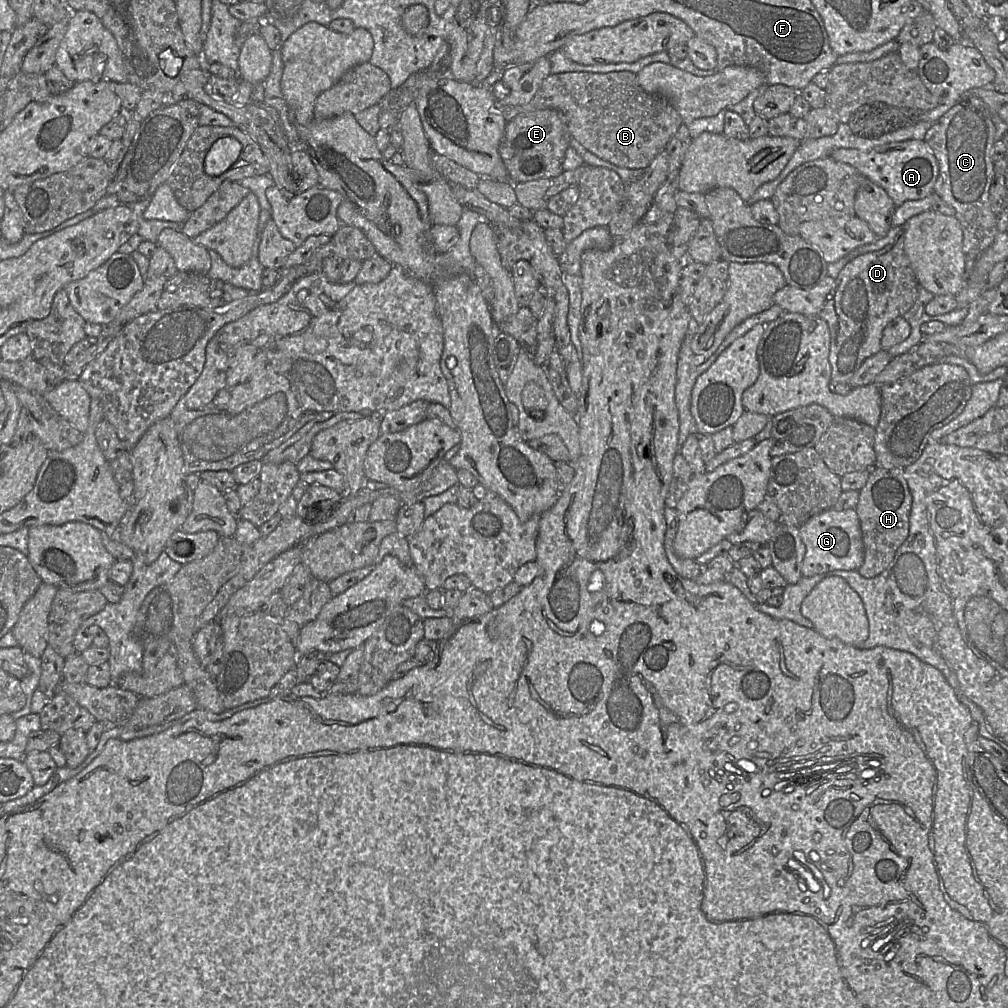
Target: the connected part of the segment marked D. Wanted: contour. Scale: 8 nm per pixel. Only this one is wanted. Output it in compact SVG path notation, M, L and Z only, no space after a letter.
M903 226L891 243L880 250L858 255L842 268L834 280L835 285L818 317L827 322L830 331L831 382L849 384L863 361L881 350L882 332L887 324L903 316L916 301L919 283L904 251Z

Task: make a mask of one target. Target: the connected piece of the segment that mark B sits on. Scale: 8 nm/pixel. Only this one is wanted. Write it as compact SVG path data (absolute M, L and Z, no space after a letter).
M630 71L549 74L529 103L521 106L497 103L497 110L507 122L519 114L543 109L560 111L570 135L585 149L628 169L646 169L683 124L672 103L665 97L643 90L637 74Z

